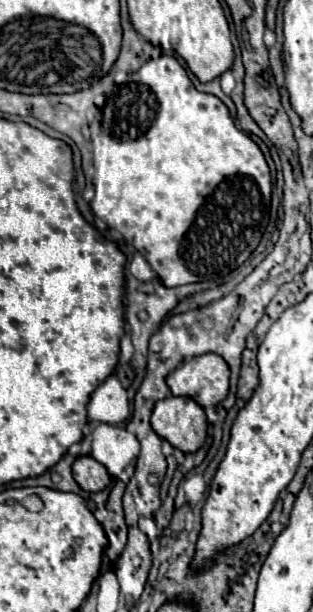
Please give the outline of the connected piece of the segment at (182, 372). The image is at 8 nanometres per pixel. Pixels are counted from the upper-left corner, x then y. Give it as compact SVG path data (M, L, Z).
M202 354L180 364L168 378L174 396L188 396L202 408L222 402L230 388L230 368L218 354Z

